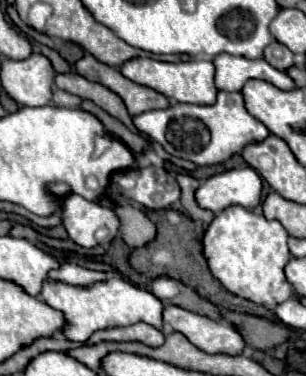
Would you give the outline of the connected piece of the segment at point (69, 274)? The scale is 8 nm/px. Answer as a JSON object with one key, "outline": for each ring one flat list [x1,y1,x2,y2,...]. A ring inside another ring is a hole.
{"outline":[[62,264,60,268,50,272,50,278,56,282,64,282,70,286,82,286,82,288,90,288,96,282,102,282,108,278,106,272,96,272,96,270,86,270,78,264]]}

